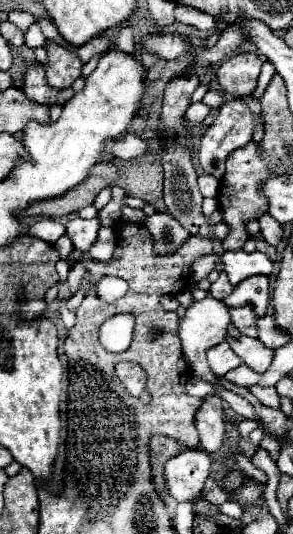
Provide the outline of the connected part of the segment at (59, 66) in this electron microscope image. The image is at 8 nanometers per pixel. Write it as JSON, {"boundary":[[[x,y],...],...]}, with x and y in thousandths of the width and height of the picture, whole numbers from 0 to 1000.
{"boundary":[[[167,79],[160,101],[167,101],[167,120],[147,127],[160,139],[167,161],[235,165],[276,142],[283,116],[263,105],[249,105],[235,94],[222,94],[181,79]]]}

